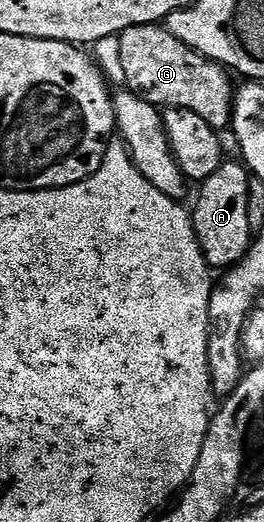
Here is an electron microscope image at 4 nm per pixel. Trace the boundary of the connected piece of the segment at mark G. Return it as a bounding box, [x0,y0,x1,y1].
[118,24,234,132]

